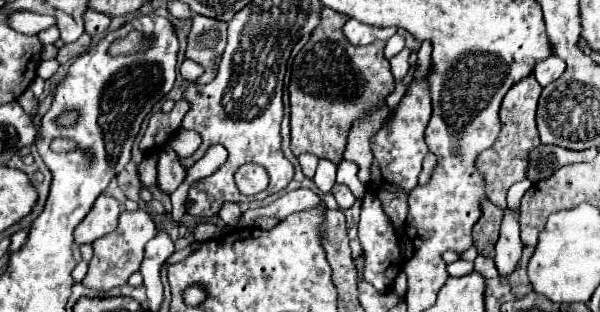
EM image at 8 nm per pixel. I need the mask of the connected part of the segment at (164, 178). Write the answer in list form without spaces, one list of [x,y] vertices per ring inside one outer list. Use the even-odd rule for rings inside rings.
[[[170,146],[162,148],[158,158],[158,186],[164,194],[172,194],[186,178],[186,168],[180,164],[178,154]]]

